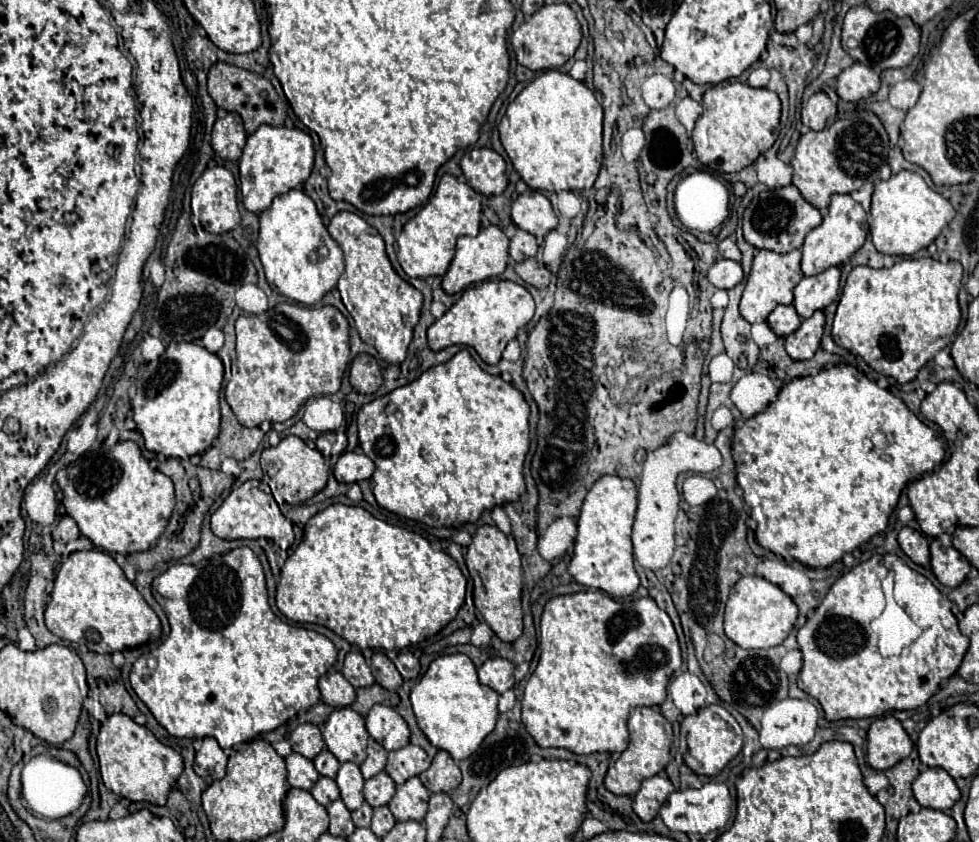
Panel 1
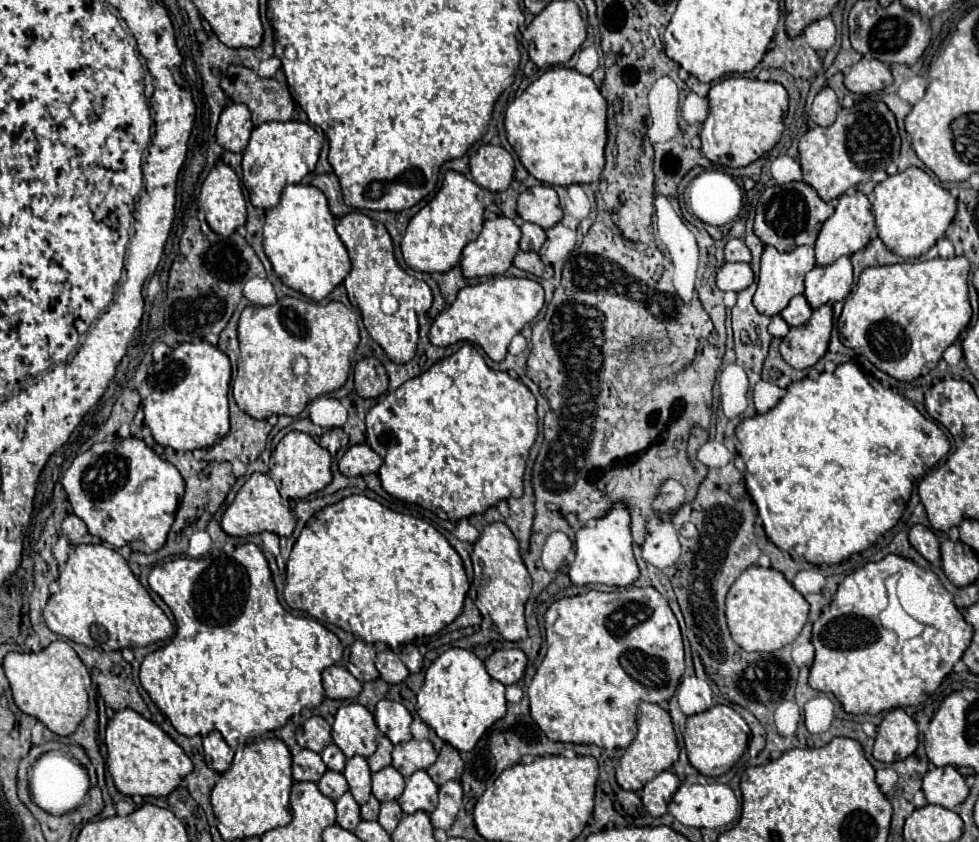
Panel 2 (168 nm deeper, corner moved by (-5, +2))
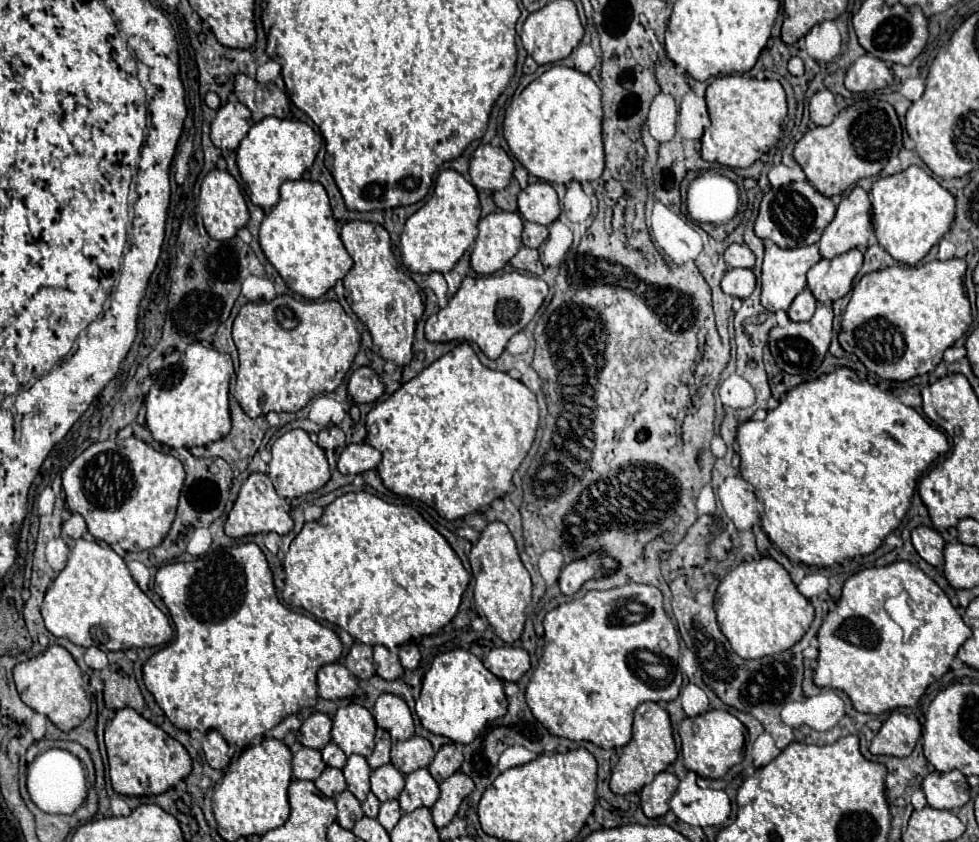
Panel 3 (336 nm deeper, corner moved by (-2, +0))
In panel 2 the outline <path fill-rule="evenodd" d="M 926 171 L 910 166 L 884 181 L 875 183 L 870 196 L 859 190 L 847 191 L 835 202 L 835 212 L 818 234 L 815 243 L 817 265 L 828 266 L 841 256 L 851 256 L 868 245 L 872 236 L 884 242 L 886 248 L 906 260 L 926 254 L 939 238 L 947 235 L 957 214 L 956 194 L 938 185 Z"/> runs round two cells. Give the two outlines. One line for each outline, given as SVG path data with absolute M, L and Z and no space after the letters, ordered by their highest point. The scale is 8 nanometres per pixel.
M910 166L875 183L873 188L871 204L875 216L875 236L890 252L906 260L915 260L926 254L939 238L947 235L955 221L956 194L950 194L948 187L940 186L932 179L926 171Z
M859 190L847 191L835 202L835 212L830 216L818 234L815 243L815 259L817 265L828 266L841 256L851 256L868 245L876 232L875 216L870 196Z

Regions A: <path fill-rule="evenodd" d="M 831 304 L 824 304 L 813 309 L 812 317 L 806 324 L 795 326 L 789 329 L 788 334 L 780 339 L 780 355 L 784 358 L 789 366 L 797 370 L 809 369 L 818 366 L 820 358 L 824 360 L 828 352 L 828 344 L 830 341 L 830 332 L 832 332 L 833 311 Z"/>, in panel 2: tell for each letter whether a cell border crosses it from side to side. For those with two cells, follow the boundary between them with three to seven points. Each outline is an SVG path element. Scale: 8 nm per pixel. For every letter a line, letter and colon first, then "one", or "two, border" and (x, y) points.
A: one

